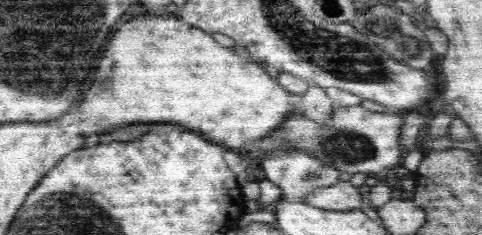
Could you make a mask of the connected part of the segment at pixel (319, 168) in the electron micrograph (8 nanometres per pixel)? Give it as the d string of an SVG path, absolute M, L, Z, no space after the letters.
M293 152L291 155L273 155L263 158L265 176L267 179L277 183L277 186L283 188L283 198L296 200L301 194L307 194L308 190L319 188L320 186L331 186L340 184L340 173L329 169L327 166L320 164L319 160L307 155L299 155L299 152Z

